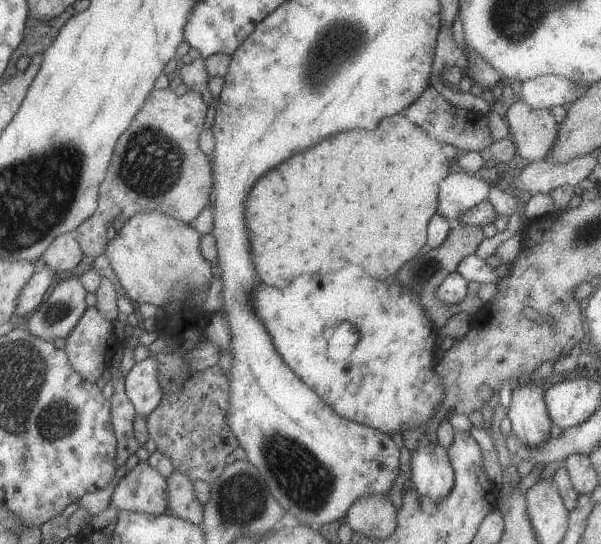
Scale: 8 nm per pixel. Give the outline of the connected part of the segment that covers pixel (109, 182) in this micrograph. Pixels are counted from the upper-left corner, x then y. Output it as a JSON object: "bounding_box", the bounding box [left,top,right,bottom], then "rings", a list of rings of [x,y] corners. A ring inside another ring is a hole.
{"bounding_box":[75,86,214,258],"rings":[[[171,86],[166,89],[154,88],[149,93],[143,108],[135,115],[129,128],[118,138],[109,164],[109,172],[100,184],[97,210],[75,231],[75,238],[85,255],[97,258],[104,254],[107,225],[109,222],[113,223],[116,216],[121,216],[125,222],[137,213],[163,211],[174,219],[193,224],[210,202],[214,183],[209,158],[205,158],[205,153],[199,147],[199,136],[205,126],[207,110],[209,105],[205,104],[201,93],[195,91],[189,90],[178,96]]]}

